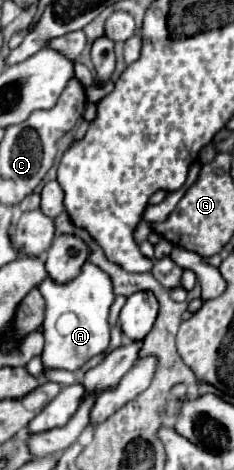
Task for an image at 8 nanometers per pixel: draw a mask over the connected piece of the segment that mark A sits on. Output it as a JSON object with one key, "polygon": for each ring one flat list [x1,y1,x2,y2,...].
{"polygon":[[85,262,81,268,81,274,67,284,55,284,51,278,45,278,39,284,39,292,45,298,47,310,45,310,45,322,43,322,43,334,45,334,45,348,41,354,41,362,45,372,47,370,77,370,81,368,89,358,99,356,109,346,109,306,115,298,113,286,109,276,93,266,91,262]]}

